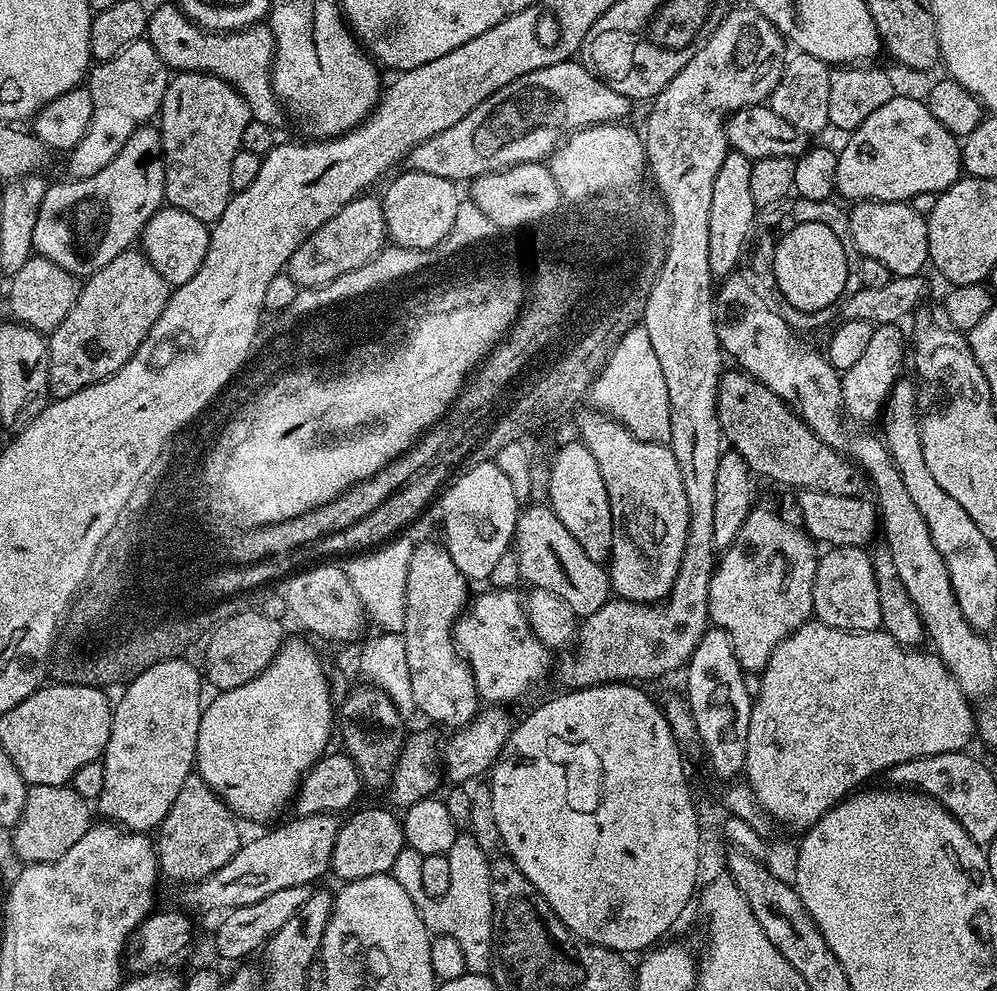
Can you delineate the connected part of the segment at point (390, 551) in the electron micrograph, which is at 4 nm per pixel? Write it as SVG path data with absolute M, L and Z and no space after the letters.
M400 534L381 544L375 550L356 554L346 564L346 571L358 598L364 604L367 619L377 624L377 629L385 632L403 633L406 622L406 576L410 574L410 560L417 541L408 534Z

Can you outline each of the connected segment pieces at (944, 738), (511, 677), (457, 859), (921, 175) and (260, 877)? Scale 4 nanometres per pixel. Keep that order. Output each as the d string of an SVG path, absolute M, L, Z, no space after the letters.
M815 618L794 630L778 647L766 662L764 671L759 673L760 689L755 689L750 714L750 734L746 734L746 762L744 763L743 779L752 793L758 798L764 811L772 817L777 825L785 824L788 828L807 830L818 822L828 811L839 804L845 796L867 785L871 776L887 773L900 763L912 759L926 758L930 755L946 754L950 751L965 751L967 745L976 736L976 718L973 705L962 694L958 682L948 672L948 668L940 661L939 656L931 651L909 650L899 644L891 634L883 630L874 632L843 632L837 628L826 626Z
M500 588L497 592L484 592L480 597L473 599L471 603L469 603L465 613L460 617L459 620L456 621L456 647L459 648L461 656L467 660L468 665L470 666L470 670L474 674L474 682L476 683L476 689L478 690L478 694L480 695L481 701L487 702L492 706L512 706L512 703L515 700L520 700L524 695L527 694L531 688L536 688L540 683L543 682L544 679L548 676L548 671L553 671L554 668L554 656L553 653L540 641L539 638L534 634L534 630L530 626L530 622L528 621L528 615L526 614L526 610L524 609L524 600L522 596L519 596L518 593L515 592L512 588Z
M472 834L457 835L450 853L452 869L450 870L450 890L438 900L431 900L422 890L422 856L418 850L405 847L394 858L390 875L410 894L416 903L416 909L423 915L424 925L429 933L441 932L449 936L460 947L464 955L464 968L470 972L487 973L492 966L492 883L488 877L490 856L475 840Z
M896 94L892 100L878 107L861 125L851 131L848 141L838 152L838 174L836 192L844 195L848 202L861 200L898 200L911 201L913 196L923 192L942 193L962 175L960 162L961 141L930 114L923 99L915 100L912 96Z
M334 812L297 815L295 819L288 820L285 824L277 823L272 826L277 828L272 828L253 840L245 839L234 858L230 858L230 862L226 862L222 870L214 870L214 874L183 889L183 907L220 914L238 906L250 906L250 902L258 902L261 898L266 898L266 894L274 894L286 886L315 885L315 880L331 869L334 842L338 838L342 820Z

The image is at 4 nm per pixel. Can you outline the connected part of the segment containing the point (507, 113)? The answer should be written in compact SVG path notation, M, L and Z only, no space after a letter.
M575 59L563 60L554 66L546 66L542 70L534 70L530 74L522 74L514 78L502 90L490 94L462 122L454 122L450 130L442 130L442 134L434 134L434 138L426 138L406 157L406 164L411 171L424 174L438 174L438 178L446 178L453 182L471 182L478 176L491 172L501 172L503 168L513 168L516 164L535 164L544 162L560 147L562 141L577 132L579 128L588 128L591 124L610 124L625 119L630 102L618 90L610 90L596 75Z

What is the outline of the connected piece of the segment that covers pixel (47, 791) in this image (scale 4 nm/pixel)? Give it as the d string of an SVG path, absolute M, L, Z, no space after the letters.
M68 784L29 787L20 823L10 832L18 858L25 865L49 864L62 858L62 854L66 854L66 850L92 827L94 817L88 808L91 808L89 801L81 798Z

